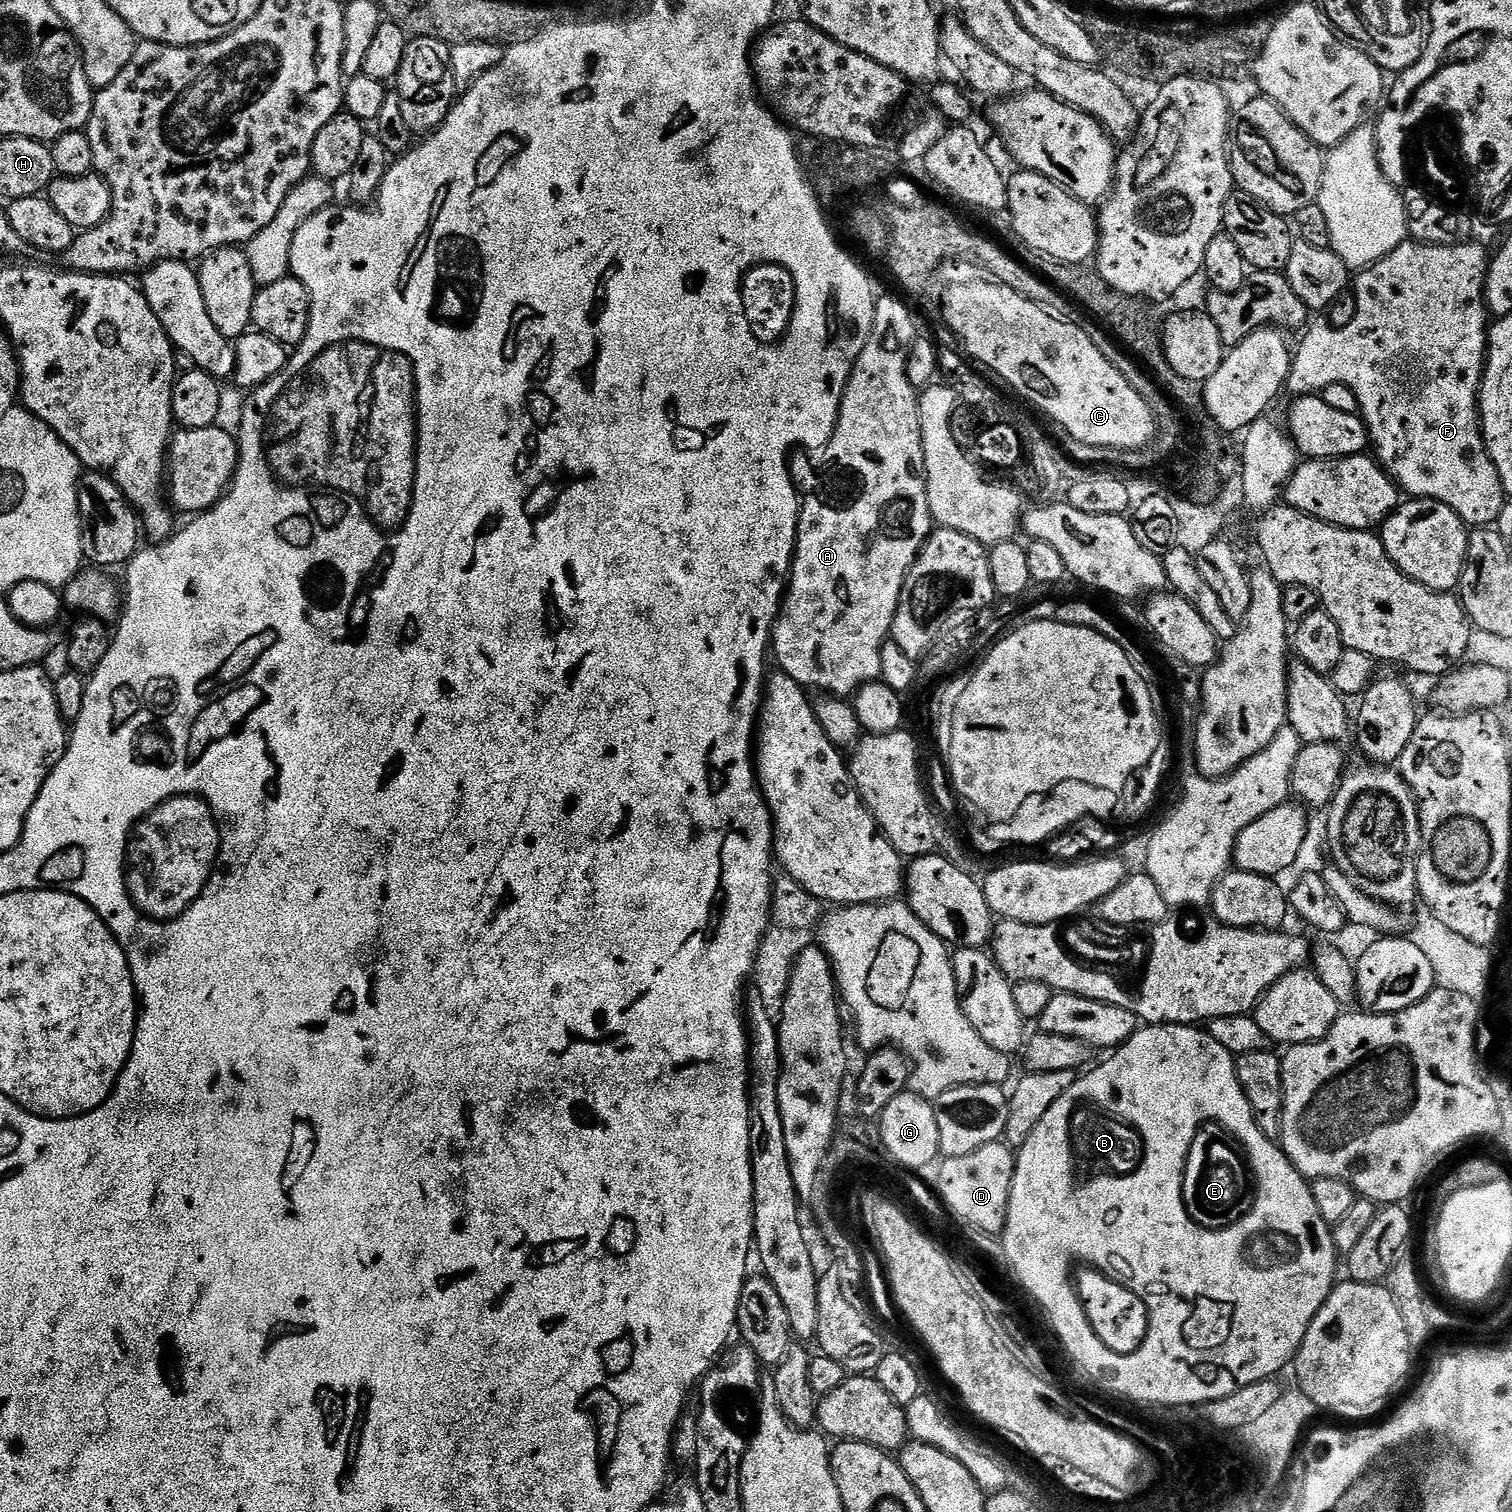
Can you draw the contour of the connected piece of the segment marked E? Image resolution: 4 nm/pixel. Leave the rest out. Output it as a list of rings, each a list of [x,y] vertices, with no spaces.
[[[1202,1124],[1196,1131],[1182,1179],[1184,1205],[1190,1218],[1198,1226],[1215,1232],[1238,1223],[1256,1201],[1256,1181],[1246,1150],[1242,1142],[1220,1124]]]

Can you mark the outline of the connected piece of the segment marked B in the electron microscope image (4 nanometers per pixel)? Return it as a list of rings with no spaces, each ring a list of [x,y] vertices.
[[[1084,1096],[1084,1100],[1076,1100],[1076,1104],[1072,1104],[1072,1112],[1068,1112],[1068,1136],[1066,1162],[1076,1164],[1078,1168],[1141,1168],[1143,1159],[1147,1157],[1147,1139],[1137,1121],[1128,1116],[1120,1116],[1118,1112],[1112,1112],[1112,1108],[1104,1108],[1104,1104],[1100,1104],[1100,1100],[1088,1100],[1088,1096]]]

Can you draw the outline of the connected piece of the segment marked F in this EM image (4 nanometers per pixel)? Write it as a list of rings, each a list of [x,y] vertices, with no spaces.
[[[1405,242],[1398,245],[1398,247],[1395,248],[1395,250],[1393,250],[1390,254],[1386,254],[1386,258],[1369,263],[1368,267],[1363,269],[1363,271],[1357,275],[1360,277],[1358,277],[1357,280],[1355,277],[1354,280],[1354,288],[1356,284],[1356,313],[1353,314],[1352,321],[1350,321],[1349,324],[1342,325],[1341,328],[1331,328],[1328,324],[1309,323],[1307,325],[1307,328],[1309,327],[1308,333],[1301,338],[1300,349],[1297,347],[1292,357],[1292,369],[1288,375],[1286,388],[1287,391],[1292,391],[1291,395],[1293,397],[1298,397],[1323,393],[1325,391],[1323,388],[1328,388],[1331,384],[1345,384],[1345,386],[1352,391],[1353,398],[1356,399],[1357,406],[1355,405],[1355,407],[1358,409],[1360,419],[1363,420],[1364,425],[1368,427],[1368,439],[1370,441],[1370,448],[1374,453],[1375,459],[1379,460],[1381,468],[1383,468],[1384,471],[1396,481],[1397,485],[1399,485],[1399,487],[1403,489],[1409,497],[1419,498],[1422,500],[1437,500],[1438,502],[1442,502],[1446,506],[1450,506],[1450,510],[1454,510],[1454,514],[1458,514],[1458,518],[1462,518],[1464,523],[1469,526],[1492,526],[1495,525],[1496,519],[1502,514],[1502,510],[1504,509],[1506,503],[1506,493],[1504,491],[1504,483],[1500,480],[1500,475],[1494,466],[1494,462],[1490,458],[1488,448],[1484,445],[1484,434],[1480,430],[1480,409],[1478,407],[1478,401],[1480,398],[1480,380],[1484,376],[1484,362],[1488,350],[1488,329],[1490,327],[1490,313],[1484,302],[1484,279],[1488,276],[1490,252],[1487,252],[1487,250],[1480,244],[1464,243],[1465,242],[1457,242],[1454,244],[1421,244],[1419,242]]]

